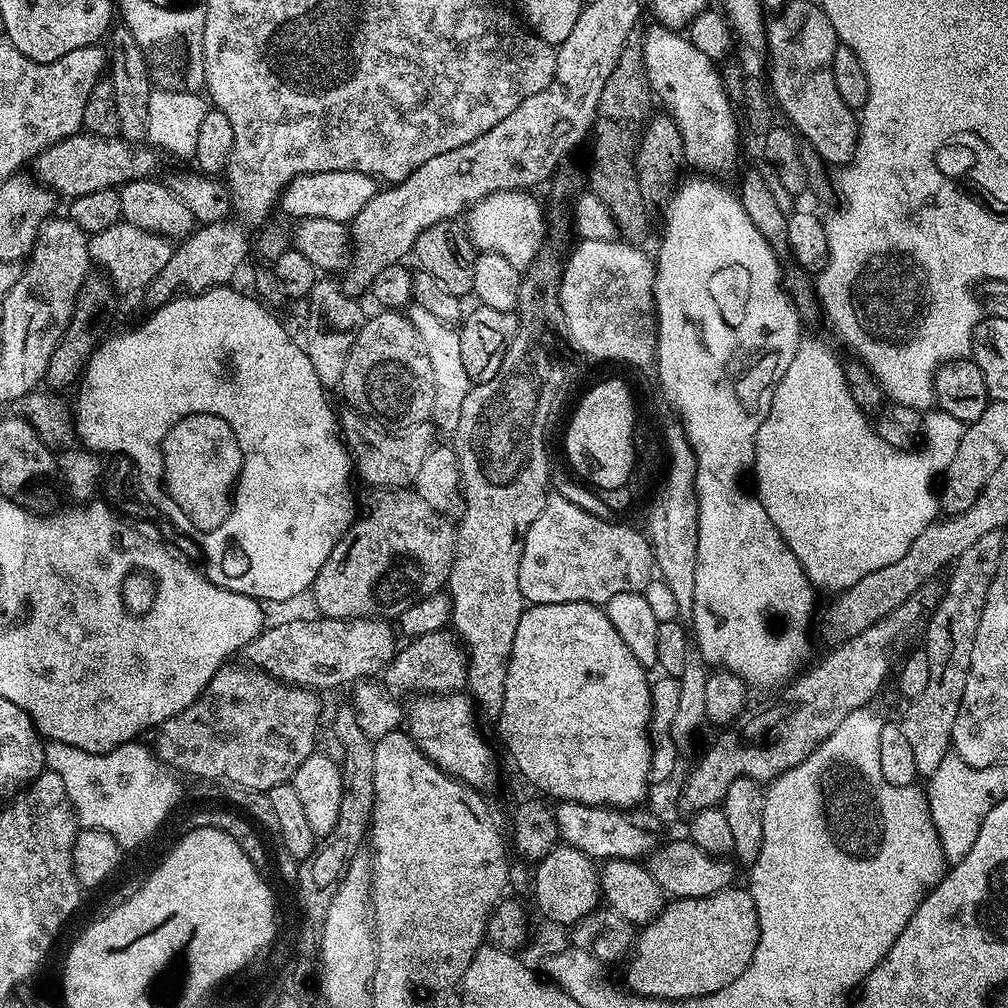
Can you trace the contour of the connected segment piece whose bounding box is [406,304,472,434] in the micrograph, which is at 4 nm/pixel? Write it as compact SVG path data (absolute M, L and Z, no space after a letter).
M414 304L406 312L408 320L418 330L420 341L426 350L427 357L430 358L430 366L434 375L434 406L431 407L431 421L440 431L455 433L458 426L459 415L462 412L462 404L466 394L471 388L471 380L466 374L466 368L462 363L462 354L459 349L460 333L451 325L448 325L440 318L431 314L426 307Z

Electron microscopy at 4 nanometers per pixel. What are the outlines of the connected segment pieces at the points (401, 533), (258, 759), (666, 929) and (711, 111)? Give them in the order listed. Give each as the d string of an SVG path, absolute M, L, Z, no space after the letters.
M390 488L375 495L372 509L353 520L334 550L330 550L330 558L322 562L322 570L318 570L310 596L316 599L321 617L398 618L414 602L447 585L456 549L453 521L438 514L438 510L430 510L412 488Z
M225 662L217 670L193 704L155 729L154 755L161 764L177 773L185 772L188 778L235 782L243 788L267 793L269 788L289 783L298 766L317 751L318 733L322 728L320 700L316 697L319 695L311 688L289 686L248 662L232 663L236 662Z
M729 886L709 896L685 896L665 903L659 915L639 929L630 956L632 965L628 968L627 987L640 996L651 996L665 1002L683 1002L695 996L714 994L714 990L722 990L722 986L730 986L730 982L734 982L734 978L738 978L738 974L750 966L760 937L754 898L748 893L747 887L736 887Z
M652 26L648 33L643 33L642 39L648 84L682 134L685 161L693 164L700 174L720 174L716 172L734 167L740 152L741 125L737 113L736 116L732 113L728 92L716 73L717 65L679 31Z

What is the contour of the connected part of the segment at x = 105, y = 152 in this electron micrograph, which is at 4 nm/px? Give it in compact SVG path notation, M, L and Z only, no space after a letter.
M77 134L50 146L34 161L35 173L40 182L61 197L75 198L94 194L94 190L119 189L132 180L151 177L152 152L148 146L133 146L121 138Z

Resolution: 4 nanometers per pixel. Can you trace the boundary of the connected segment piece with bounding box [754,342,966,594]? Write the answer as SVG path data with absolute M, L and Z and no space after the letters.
M801 343L798 354L794 354L794 362L790 362L790 366L786 366L786 374L782 374L782 378L774 390L770 414L766 414L756 435L756 459L754 461L756 489L754 489L754 495L766 510L766 514L770 514L770 522L774 522L778 534L782 534L786 546L790 546L794 558L798 558L798 562L802 562L806 574L817 589L833 588L833 593L839 594L844 589L854 586L854 582L858 582L858 578L866 578L866 574L874 574L874 570L882 570L882 566L890 566L890 562L898 562L898 558L902 558L902 554L906 554L906 550L910 550L914 538L918 538L918 534L922 534L922 530L926 530L926 526L937 519L938 496L934 491L934 481L943 475L946 466L954 458L966 424L965 421L954 418L953 415L946 414L939 408L933 408L928 414L926 412L923 415L922 424L924 427L922 443L918 447L904 449L890 446L890 442L883 440L876 432L873 421L854 402L848 384L844 381L844 369L841 361L836 361L820 344Z

